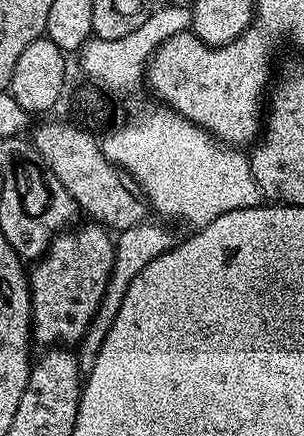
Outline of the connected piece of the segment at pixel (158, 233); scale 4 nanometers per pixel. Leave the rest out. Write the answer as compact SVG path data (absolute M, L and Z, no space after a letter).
M145 220L139 226L131 226L119 231L116 243L116 260L112 269L112 276L106 286L106 292L102 296L102 304L90 324L90 328L84 333L78 343L78 357L80 360L81 375L87 376L94 372L94 363L98 360L98 352L102 352L102 340L106 340L106 332L110 332L110 324L118 316L118 308L122 304L122 296L126 296L126 288L130 288L130 280L150 264L162 252L166 252L174 244L174 237L168 230L155 226L152 220Z

